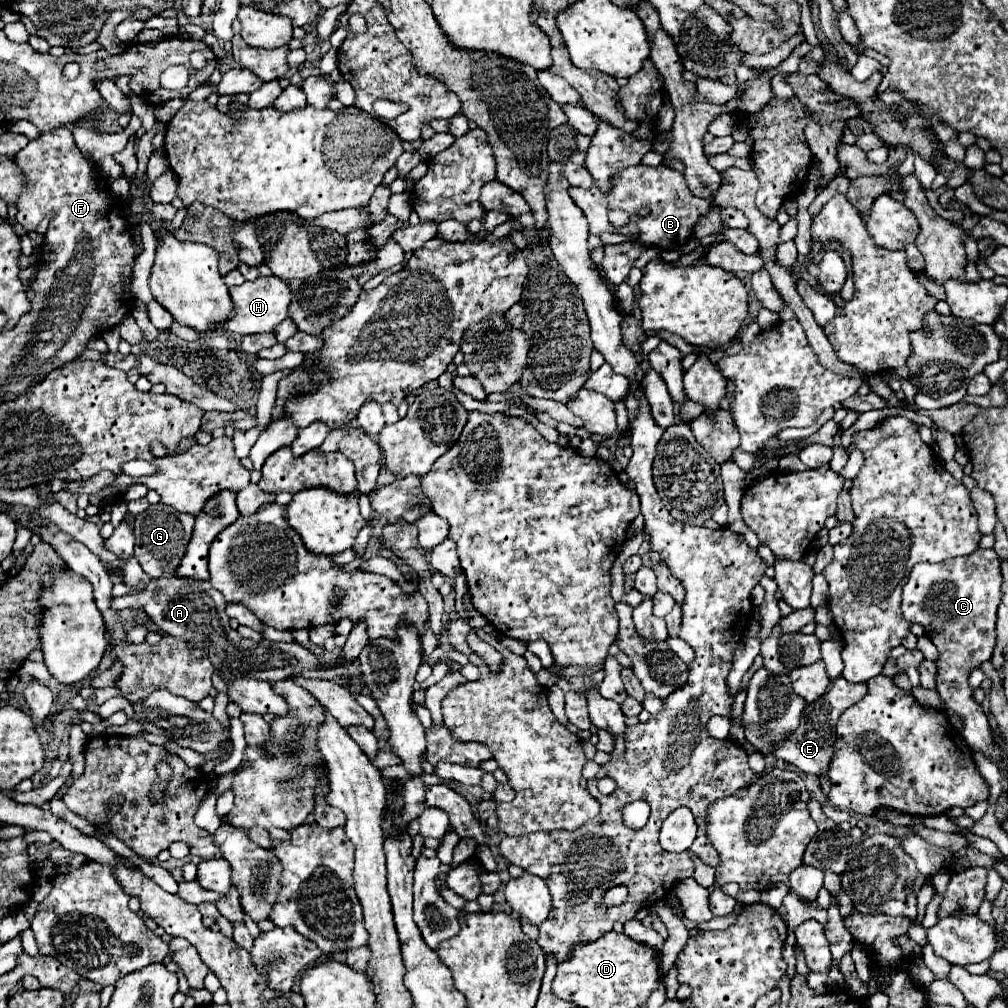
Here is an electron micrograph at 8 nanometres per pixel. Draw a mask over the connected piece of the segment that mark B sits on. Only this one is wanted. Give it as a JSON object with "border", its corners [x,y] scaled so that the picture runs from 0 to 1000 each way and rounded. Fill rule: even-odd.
{"border":[[[637,163],[625,165],[617,171],[613,171],[613,175],[609,175],[609,179],[605,179],[605,181],[607,181],[605,190],[597,190],[593,185],[587,185],[585,188],[565,187],[565,194],[571,200],[571,204],[575,204],[577,210],[581,212],[585,230],[589,230],[589,232],[599,230],[633,232],[631,240],[639,246],[675,248],[675,244],[679,244],[687,236],[690,220],[706,206],[704,198],[688,194],[681,185],[679,175],[663,165],[651,165],[651,167],[637,165]],[[635,206],[643,206],[645,212],[643,214],[631,212]],[[607,208],[625,210],[623,222],[617,226],[607,224],[603,218],[603,210],[607,210]]]}

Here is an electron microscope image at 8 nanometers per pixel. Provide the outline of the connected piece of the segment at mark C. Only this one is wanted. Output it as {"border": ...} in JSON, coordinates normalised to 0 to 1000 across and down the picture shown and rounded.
{"border":[[[970,544],[968,548],[938,558],[915,558],[903,567],[895,587],[895,609],[903,617],[919,623],[919,629],[929,639],[931,651],[931,688],[938,696],[938,704],[956,712],[954,730],[962,742],[976,746],[986,756],[992,754],[992,744],[984,734],[980,712],[964,692],[960,681],[962,665],[982,655],[988,639],[988,607],[994,595],[994,567],[988,548]]]}

